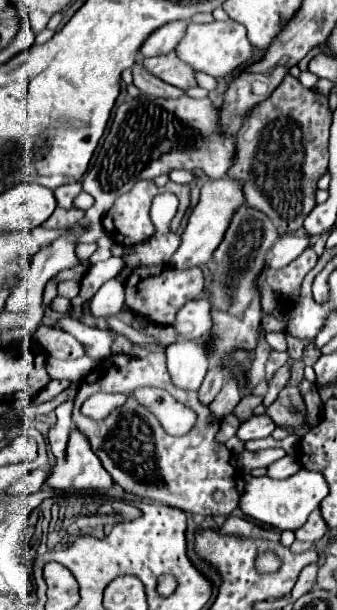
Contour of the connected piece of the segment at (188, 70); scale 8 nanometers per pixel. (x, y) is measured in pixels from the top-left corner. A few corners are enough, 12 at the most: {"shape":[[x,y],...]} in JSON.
{"shape":[[172,51],[146,57],[144,69],[180,87],[196,87],[196,73]]}

